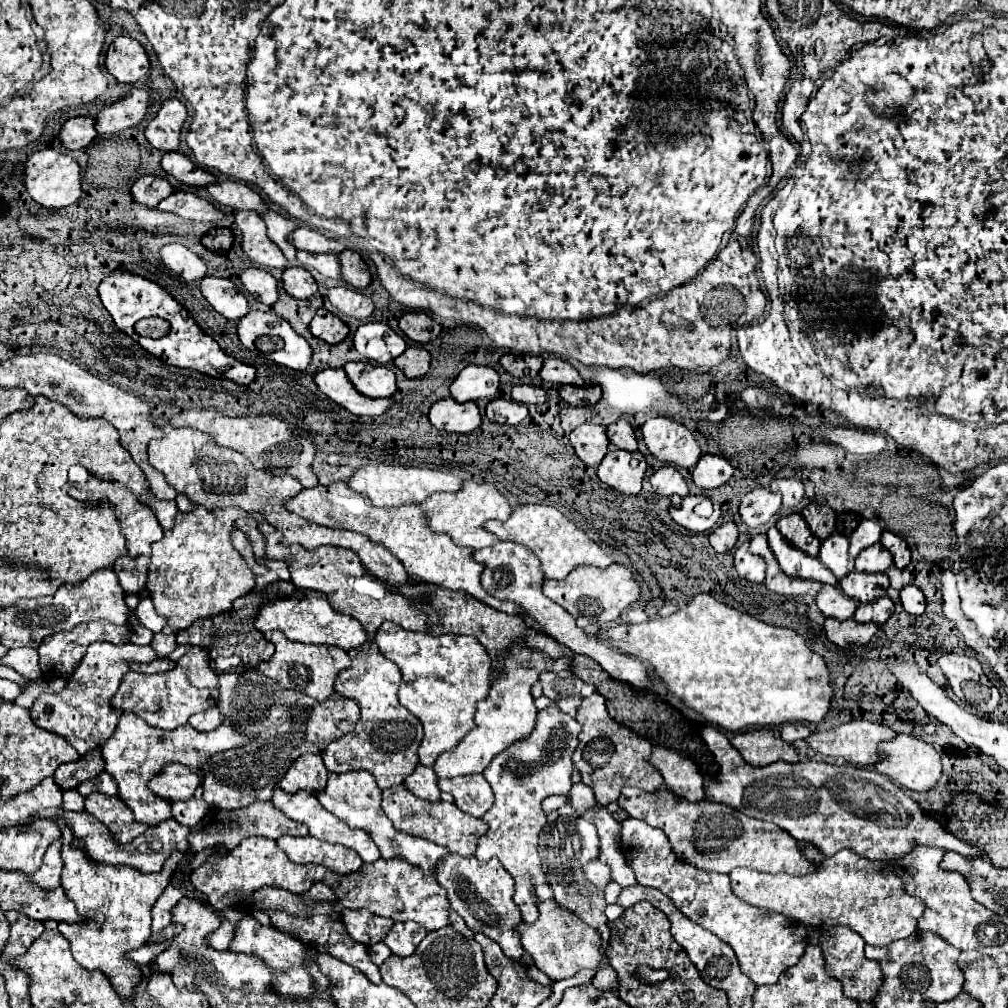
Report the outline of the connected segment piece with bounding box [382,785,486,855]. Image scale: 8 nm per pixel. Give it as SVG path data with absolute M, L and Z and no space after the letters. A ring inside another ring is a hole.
M404 785L382 791L382 809L398 831L434 841L436 845L442 845L452 853L462 853L462 855L474 853L478 837L486 833L486 823L482 819L462 813L454 803L446 803L446 801L430 803L430 801L418 799Z

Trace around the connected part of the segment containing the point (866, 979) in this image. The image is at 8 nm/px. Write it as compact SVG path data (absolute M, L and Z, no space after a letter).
M836 925L836 927L820 931L820 947L826 955L828 973L834 975L842 983L844 995L850 999L872 1003L872 997L876 995L878 987L882 985L882 969L878 967L876 961L870 961L864 957L864 939L850 927Z

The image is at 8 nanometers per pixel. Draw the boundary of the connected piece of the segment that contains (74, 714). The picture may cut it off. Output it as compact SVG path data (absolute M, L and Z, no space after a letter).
M96 641L88 647L86 657L82 659L78 671L68 679L66 687L60 693L42 693L30 709L30 717L38 727L68 739L70 745L84 755L86 751L100 747L114 733L122 709L112 707L112 697L116 695L122 677L128 673L130 663L150 663L156 657L158 655L150 645L112 645Z

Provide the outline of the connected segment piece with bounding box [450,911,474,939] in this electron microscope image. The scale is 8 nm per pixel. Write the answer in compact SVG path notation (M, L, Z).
M454 911L450 913L450 925L452 925L452 927L454 927L456 931L458 931L458 933L464 933L466 937L470 937L470 939L474 937L474 933L472 933L472 931L470 931L470 929L466 927L466 923L464 923L464 919L462 919L462 917L458 915L458 913L454 913Z

